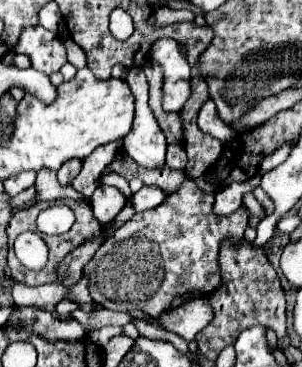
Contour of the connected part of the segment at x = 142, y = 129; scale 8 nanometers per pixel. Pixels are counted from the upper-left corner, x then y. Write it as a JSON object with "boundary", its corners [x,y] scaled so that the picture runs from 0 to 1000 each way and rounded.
{"boundary":[[[430,188],[417,221],[450,264],[450,319],[437,357],[404,381],[407,411],[457,450],[530,460],[550,450],[550,373],[490,292],[483,204],[470,188]]]}

